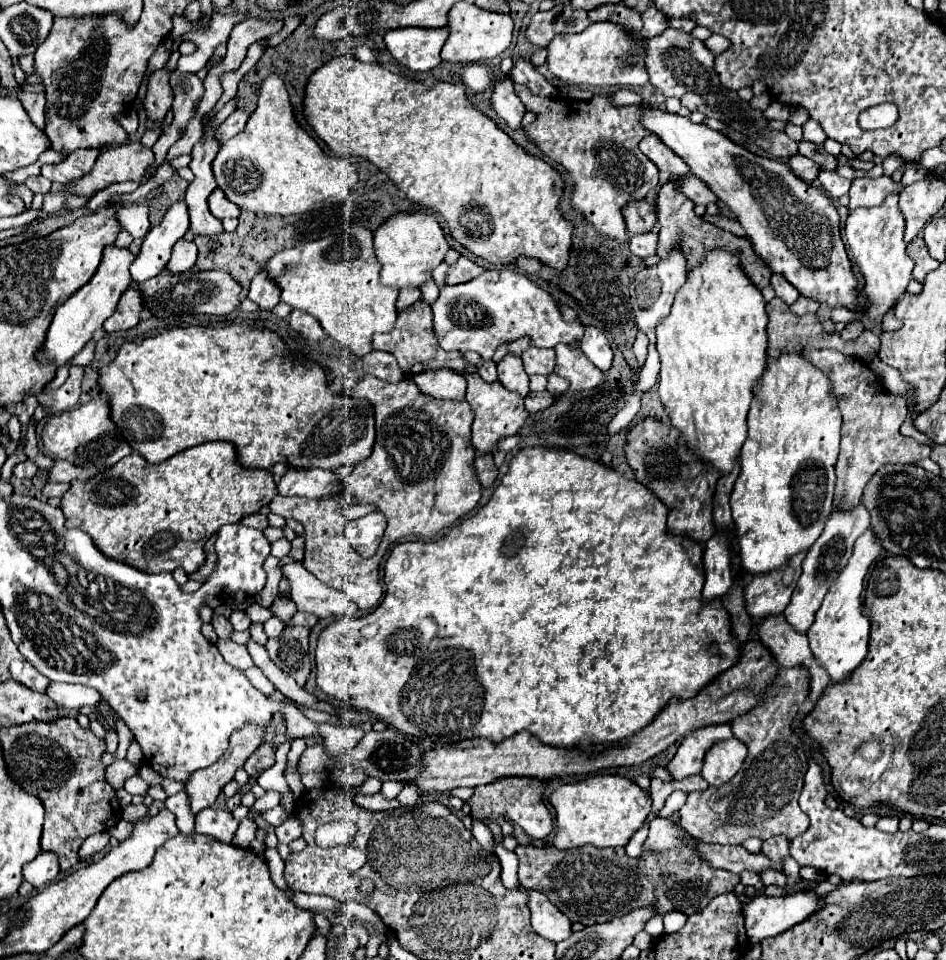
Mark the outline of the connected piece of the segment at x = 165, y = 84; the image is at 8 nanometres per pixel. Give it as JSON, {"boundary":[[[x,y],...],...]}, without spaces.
{"boundary":[[[159,69],[151,75],[149,85],[147,85],[147,97],[145,97],[145,111],[149,115],[149,119],[153,121],[161,121],[167,111],[171,109],[173,103],[173,91],[169,85],[169,77],[173,71],[169,69]]]}

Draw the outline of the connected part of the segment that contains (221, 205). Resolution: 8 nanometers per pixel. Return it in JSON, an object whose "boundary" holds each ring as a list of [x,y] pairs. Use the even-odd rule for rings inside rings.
{"boundary":[[[217,187],[211,195],[209,195],[209,209],[217,219],[227,219],[227,217],[239,217],[239,207],[235,203],[231,203],[225,193]]]}

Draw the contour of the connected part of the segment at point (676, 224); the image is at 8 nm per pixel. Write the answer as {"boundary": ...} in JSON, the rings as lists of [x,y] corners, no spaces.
{"boundary":[[[671,179],[667,183],[661,185],[659,189],[659,195],[657,195],[657,217],[659,217],[659,245],[657,245],[657,257],[659,259],[665,259],[669,257],[669,253],[673,249],[679,249],[685,259],[687,259],[687,271],[693,271],[695,267],[699,267],[703,261],[705,261],[705,253],[713,251],[713,249],[725,249],[729,251],[731,255],[739,257],[741,261],[741,269],[745,271],[745,275],[751,279],[751,283],[757,287],[757,289],[765,289],[769,287],[769,277],[773,275],[769,271],[769,267],[755,255],[751,243],[745,239],[745,237],[735,237],[733,233],[727,233],[719,227],[715,227],[713,223],[705,221],[703,217],[697,217],[695,211],[693,211],[695,203],[685,197],[681,191],[679,191],[679,183],[677,179]]]}

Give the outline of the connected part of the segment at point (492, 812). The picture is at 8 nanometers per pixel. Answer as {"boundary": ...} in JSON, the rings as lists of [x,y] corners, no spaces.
{"boundary":[[[501,777],[489,785],[475,787],[467,805],[471,807],[471,819],[477,821],[495,821],[509,819],[511,823],[525,829],[525,833],[533,839],[545,839],[553,831],[553,819],[545,805],[539,803],[539,795],[543,793],[543,781],[535,777]]]}

